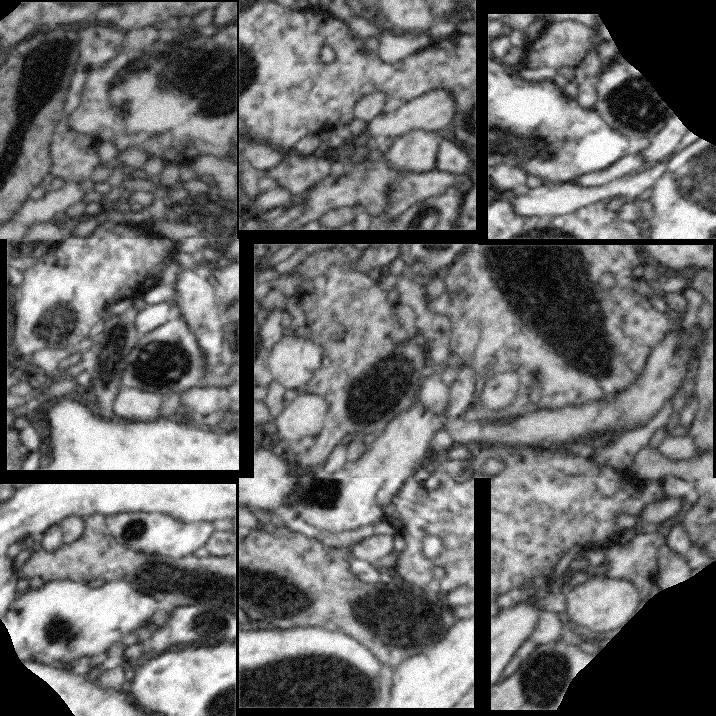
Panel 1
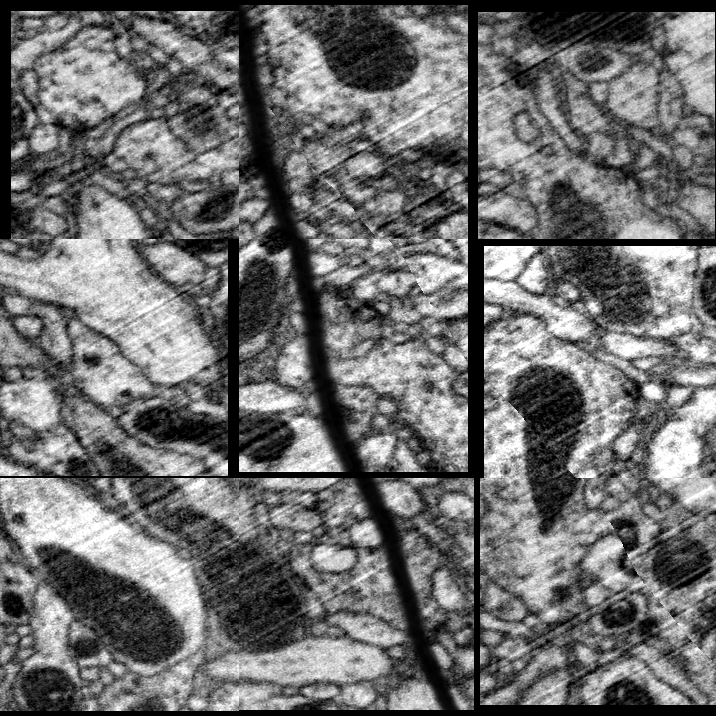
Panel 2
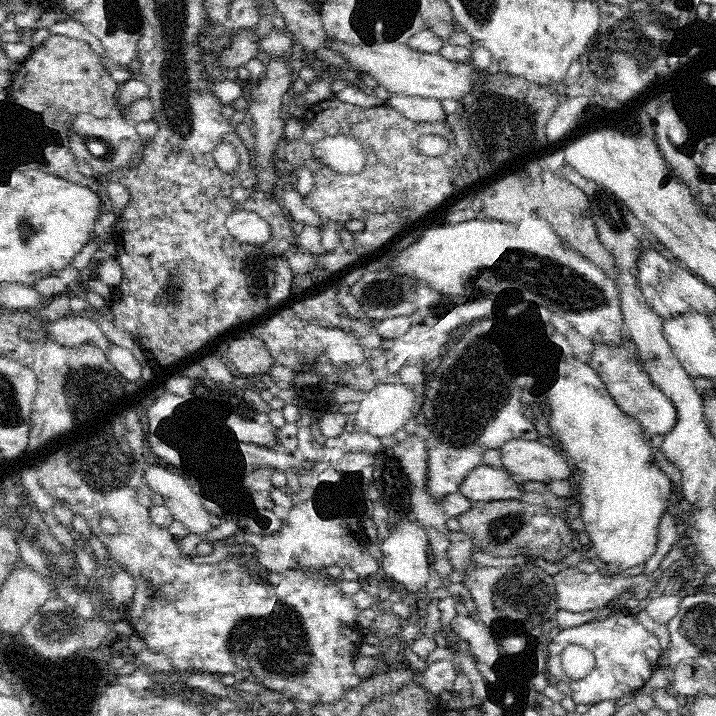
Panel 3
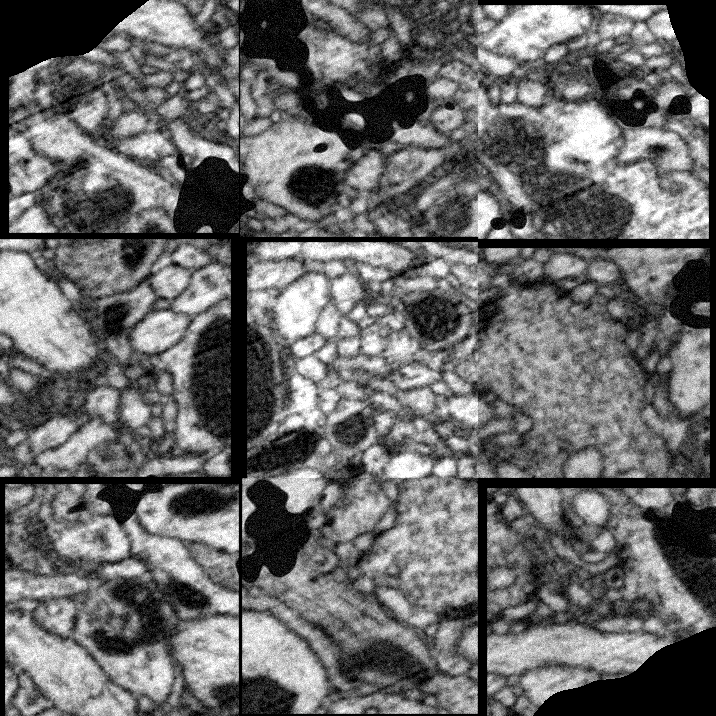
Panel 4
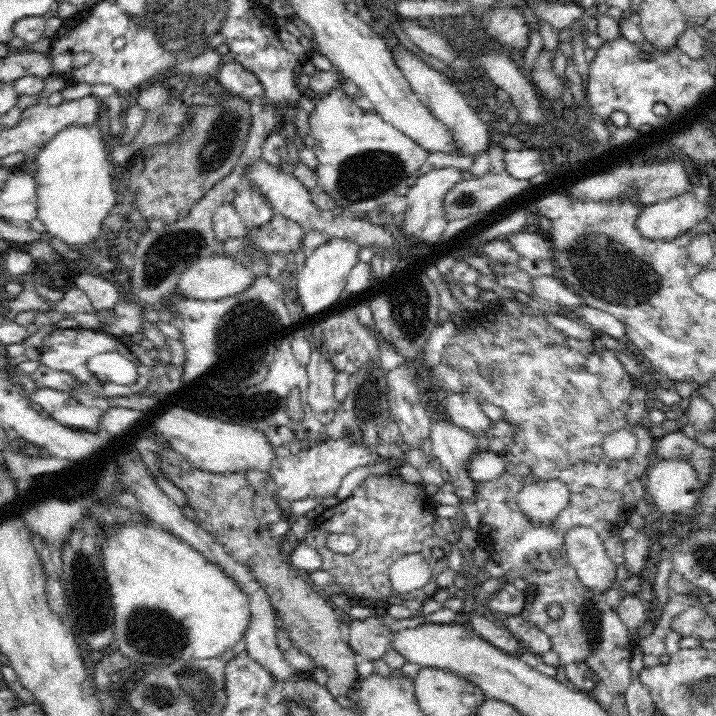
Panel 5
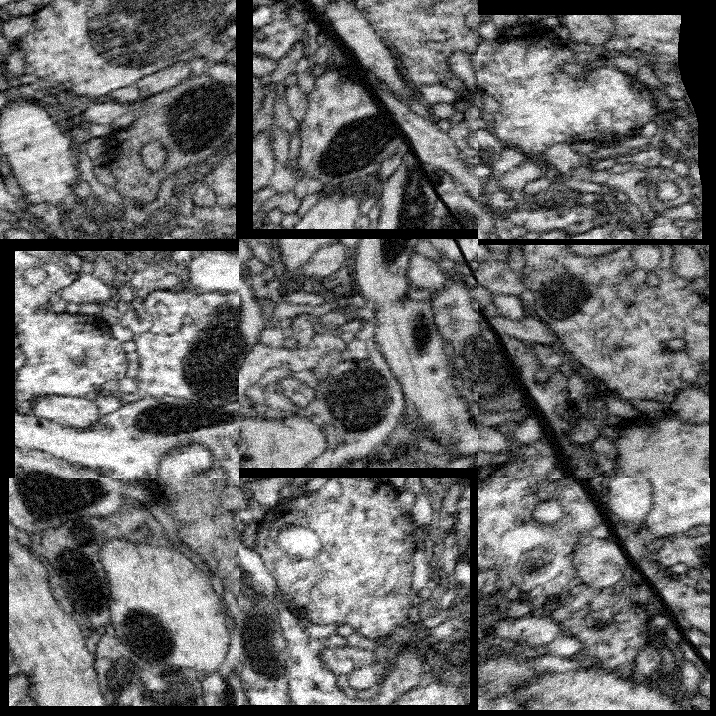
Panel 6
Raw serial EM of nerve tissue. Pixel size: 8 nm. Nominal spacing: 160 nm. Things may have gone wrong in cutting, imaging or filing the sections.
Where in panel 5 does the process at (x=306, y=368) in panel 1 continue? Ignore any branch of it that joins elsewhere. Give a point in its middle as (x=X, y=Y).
(x=325, y=274)

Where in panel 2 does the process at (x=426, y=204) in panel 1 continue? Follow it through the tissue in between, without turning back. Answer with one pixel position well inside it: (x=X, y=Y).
(x=453, y=304)

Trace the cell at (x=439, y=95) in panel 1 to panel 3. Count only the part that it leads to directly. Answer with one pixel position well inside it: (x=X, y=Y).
(x=180, y=498)

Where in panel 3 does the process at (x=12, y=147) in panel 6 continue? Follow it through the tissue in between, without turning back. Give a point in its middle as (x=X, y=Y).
(x=623, y=498)

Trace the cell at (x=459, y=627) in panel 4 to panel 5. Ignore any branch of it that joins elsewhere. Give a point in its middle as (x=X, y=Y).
(x=371, y=638)

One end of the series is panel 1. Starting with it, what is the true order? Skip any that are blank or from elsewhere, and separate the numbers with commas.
1, 2, 3, 4, 5, 6

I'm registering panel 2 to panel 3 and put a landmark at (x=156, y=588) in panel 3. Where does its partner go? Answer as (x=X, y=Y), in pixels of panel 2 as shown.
(x=493, y=106)

